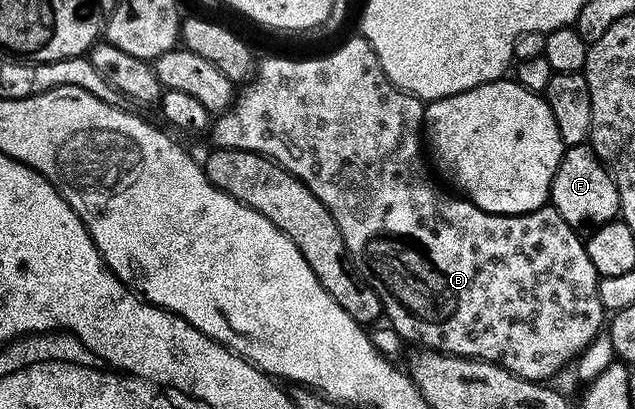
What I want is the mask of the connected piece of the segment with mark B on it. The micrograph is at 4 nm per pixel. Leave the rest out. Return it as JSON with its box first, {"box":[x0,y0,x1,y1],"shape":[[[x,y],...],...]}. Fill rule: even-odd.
{"box":[211,34,606,382],"shape":[[[356,34],[353,40],[348,40],[341,48],[334,49],[329,56],[316,56],[313,60],[291,60],[288,56],[272,56],[261,64],[259,61],[255,65],[254,75],[241,88],[244,89],[235,93],[228,111],[219,113],[211,121],[211,143],[217,148],[237,148],[269,156],[287,172],[297,176],[320,199],[322,206],[330,210],[334,222],[338,222],[338,230],[342,230],[342,238],[346,242],[352,267],[378,294],[384,307],[383,315],[386,320],[388,316],[393,330],[402,339],[413,340],[416,346],[449,352],[451,356],[488,360],[524,380],[548,382],[555,372],[562,371],[567,364],[569,367],[580,355],[580,351],[605,327],[606,309],[602,306],[602,298],[598,298],[601,277],[597,276],[594,270],[594,262],[590,262],[590,254],[581,233],[575,232],[564,221],[562,214],[558,214],[558,210],[551,206],[533,212],[522,212],[518,216],[500,216],[496,212],[482,210],[467,198],[451,196],[450,193],[436,188],[435,182],[428,177],[428,172],[424,169],[424,156],[420,153],[425,101],[418,96],[411,96],[392,83],[392,79],[382,70],[376,51],[363,35]]]}

